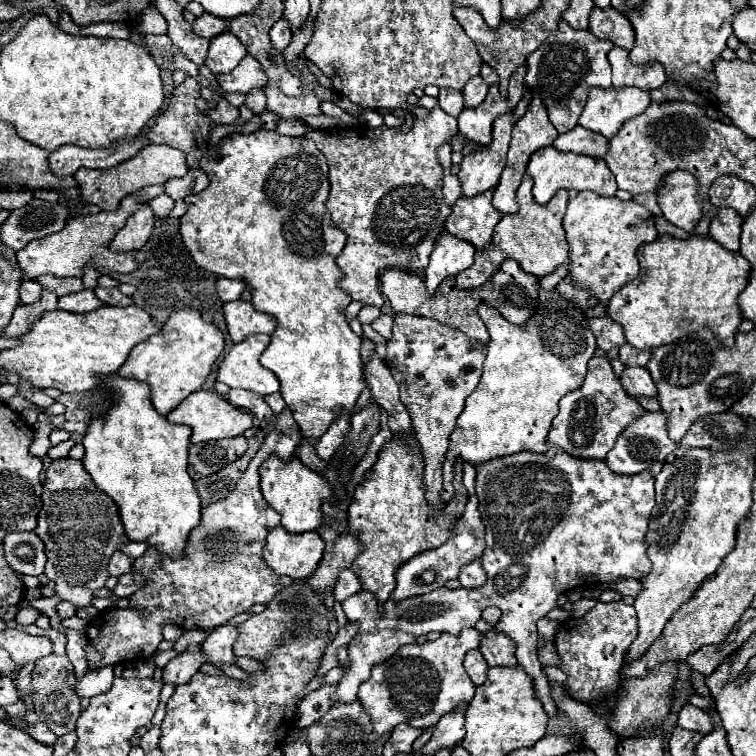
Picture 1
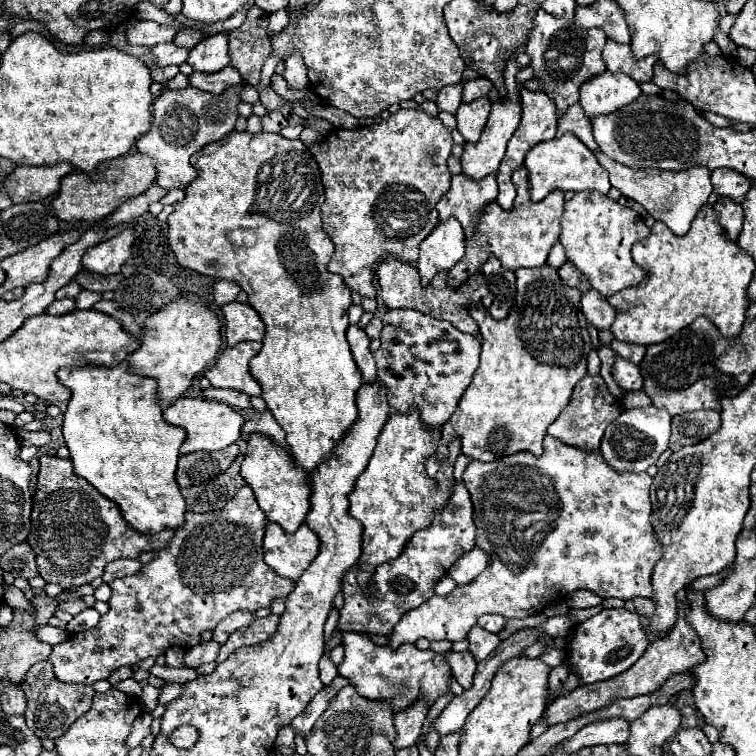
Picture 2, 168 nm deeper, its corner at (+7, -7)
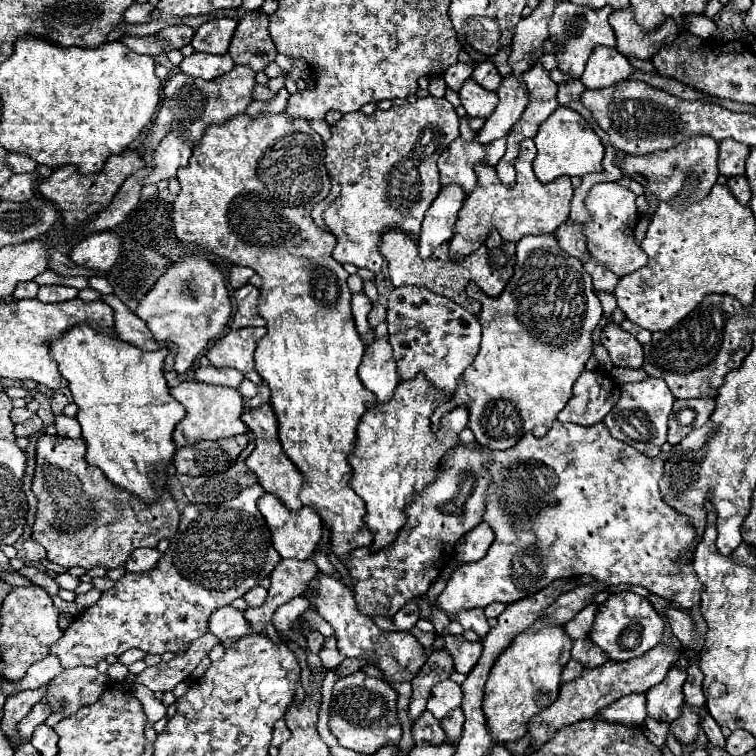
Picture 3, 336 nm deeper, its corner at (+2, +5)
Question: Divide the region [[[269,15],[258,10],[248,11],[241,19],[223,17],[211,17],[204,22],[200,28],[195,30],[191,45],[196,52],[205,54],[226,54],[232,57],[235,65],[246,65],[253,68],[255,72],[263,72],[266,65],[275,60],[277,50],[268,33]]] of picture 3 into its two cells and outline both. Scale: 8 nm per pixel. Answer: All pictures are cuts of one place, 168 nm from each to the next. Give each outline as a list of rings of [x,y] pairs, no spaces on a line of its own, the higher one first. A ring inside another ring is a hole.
[[[258,9],[238,19],[228,48],[235,65],[250,66],[258,73],[275,60],[277,50],[268,33],[268,17]]]
[[[211,17],[195,30],[191,45],[196,52],[221,55],[228,53],[232,35],[236,30],[238,19]]]

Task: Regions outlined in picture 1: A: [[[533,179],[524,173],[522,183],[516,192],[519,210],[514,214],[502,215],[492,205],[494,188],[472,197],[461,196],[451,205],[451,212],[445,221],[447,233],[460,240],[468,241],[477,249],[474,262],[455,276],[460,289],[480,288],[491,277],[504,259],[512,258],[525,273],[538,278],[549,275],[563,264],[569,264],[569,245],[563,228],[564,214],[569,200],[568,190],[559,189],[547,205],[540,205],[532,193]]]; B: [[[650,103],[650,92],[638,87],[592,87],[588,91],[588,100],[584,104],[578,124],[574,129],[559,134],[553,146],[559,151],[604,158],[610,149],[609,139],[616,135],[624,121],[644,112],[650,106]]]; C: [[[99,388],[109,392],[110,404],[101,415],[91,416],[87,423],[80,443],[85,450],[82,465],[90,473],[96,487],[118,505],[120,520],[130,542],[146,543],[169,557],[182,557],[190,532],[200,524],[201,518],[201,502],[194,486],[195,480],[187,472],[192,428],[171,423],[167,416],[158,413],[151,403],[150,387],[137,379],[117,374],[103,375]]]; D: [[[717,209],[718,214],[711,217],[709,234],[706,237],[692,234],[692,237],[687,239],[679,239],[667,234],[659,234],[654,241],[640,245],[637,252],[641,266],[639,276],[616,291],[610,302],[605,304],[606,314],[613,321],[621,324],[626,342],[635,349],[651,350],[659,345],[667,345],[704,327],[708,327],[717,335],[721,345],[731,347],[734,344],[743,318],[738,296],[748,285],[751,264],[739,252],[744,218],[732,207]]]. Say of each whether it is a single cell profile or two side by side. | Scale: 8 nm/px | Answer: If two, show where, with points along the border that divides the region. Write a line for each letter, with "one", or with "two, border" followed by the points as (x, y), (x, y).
A: two, border (503, 215), (495, 224), (491, 239), (486, 245), (477, 250)
B: two, border (578, 124), (593, 132), (602, 134), (608, 140)
C: one
D: two, border (709, 233), (725, 248), (738, 251)

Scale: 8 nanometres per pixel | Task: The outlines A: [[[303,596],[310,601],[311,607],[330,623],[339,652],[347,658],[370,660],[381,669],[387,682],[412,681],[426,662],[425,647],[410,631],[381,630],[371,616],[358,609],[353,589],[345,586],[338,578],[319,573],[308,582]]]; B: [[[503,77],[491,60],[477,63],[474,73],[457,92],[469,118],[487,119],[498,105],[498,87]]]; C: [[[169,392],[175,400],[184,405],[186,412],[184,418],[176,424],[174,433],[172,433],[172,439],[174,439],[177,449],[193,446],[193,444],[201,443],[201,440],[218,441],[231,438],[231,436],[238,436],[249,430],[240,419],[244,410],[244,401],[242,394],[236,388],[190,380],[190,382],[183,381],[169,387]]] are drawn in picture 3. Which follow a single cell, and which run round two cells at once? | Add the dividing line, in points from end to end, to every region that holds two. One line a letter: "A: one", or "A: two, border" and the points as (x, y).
A: one
B: two, border (470, 77), (488, 90), (495, 91)
C: one

